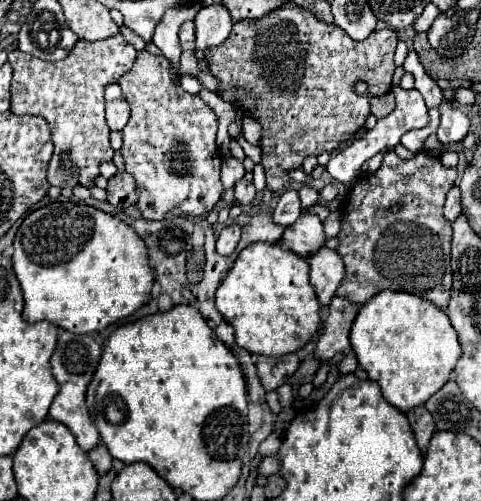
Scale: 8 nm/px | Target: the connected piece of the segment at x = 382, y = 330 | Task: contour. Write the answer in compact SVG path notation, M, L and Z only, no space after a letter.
M382 291L362 305L350 341L360 367L380 385L386 401L402 413L424 405L450 379L462 355L458 335L444 309L404 291Z

